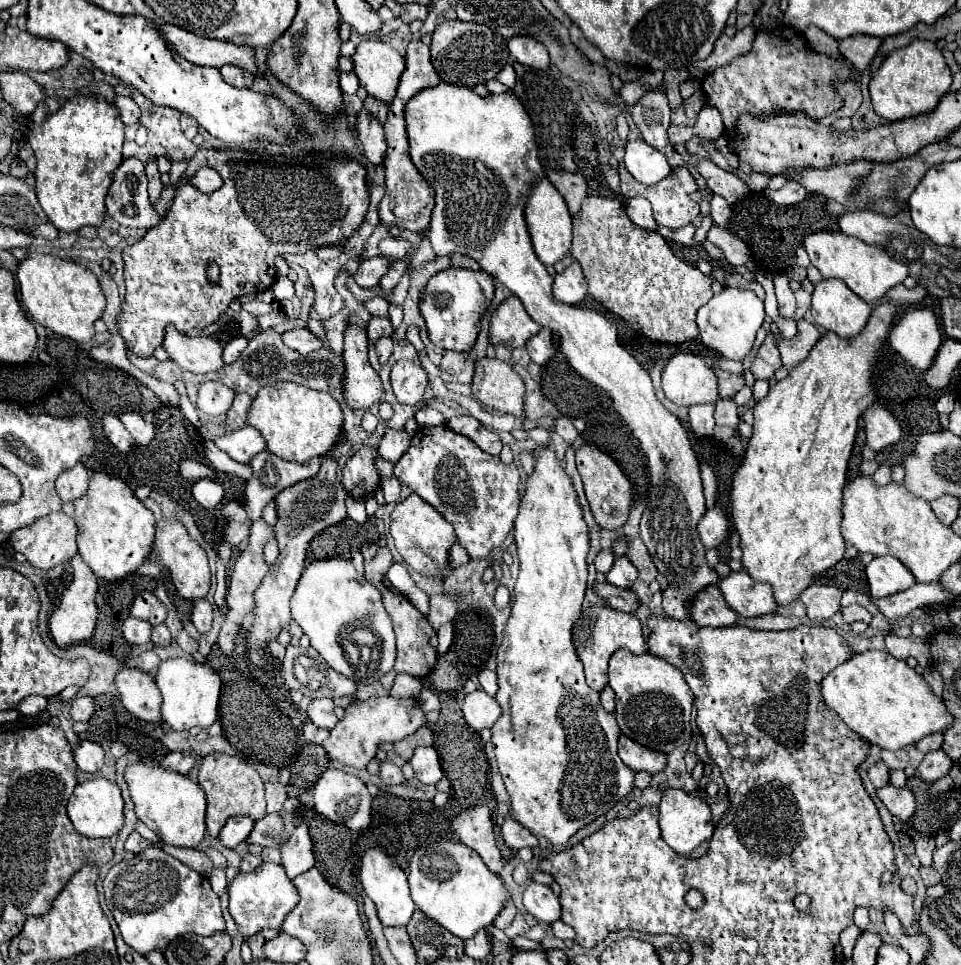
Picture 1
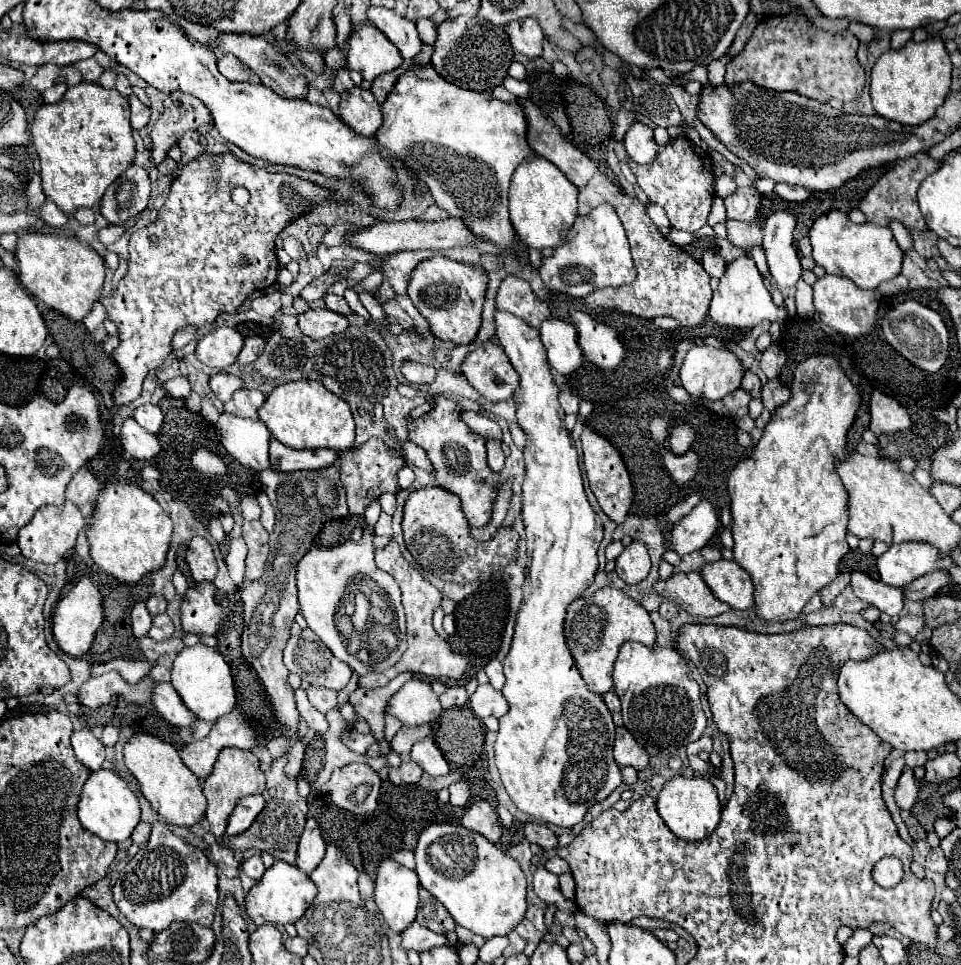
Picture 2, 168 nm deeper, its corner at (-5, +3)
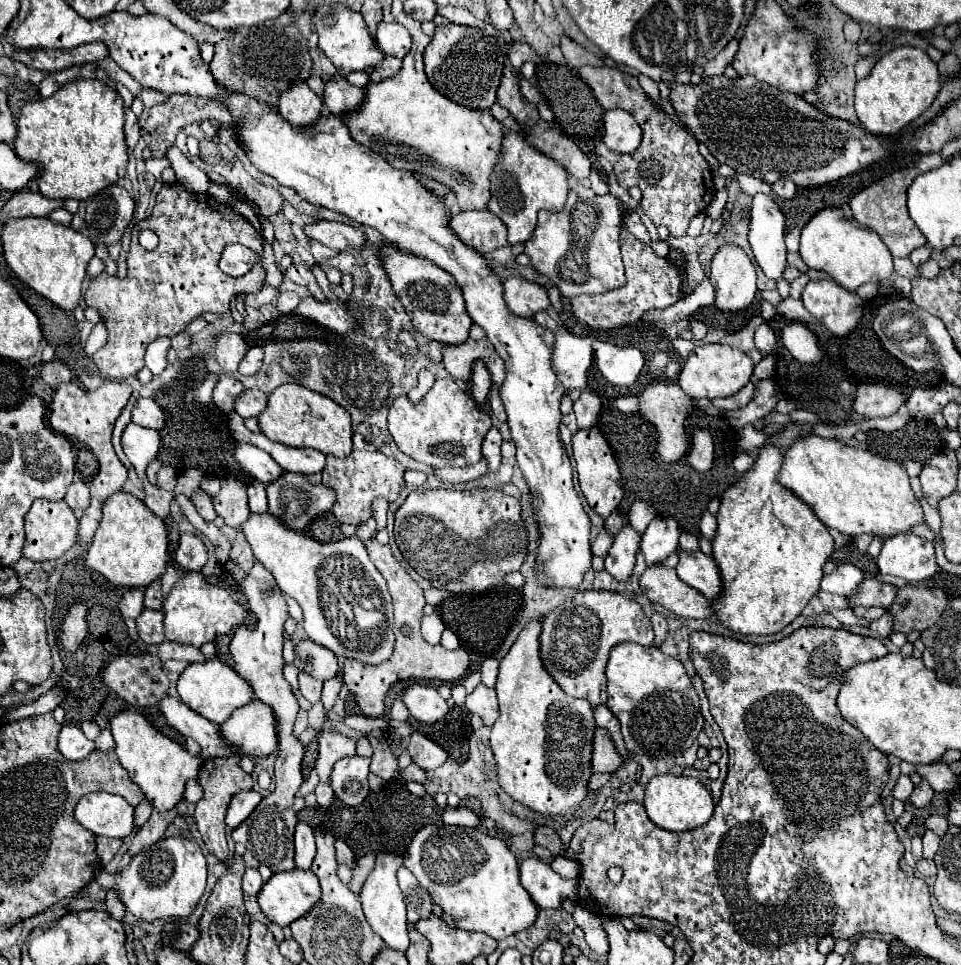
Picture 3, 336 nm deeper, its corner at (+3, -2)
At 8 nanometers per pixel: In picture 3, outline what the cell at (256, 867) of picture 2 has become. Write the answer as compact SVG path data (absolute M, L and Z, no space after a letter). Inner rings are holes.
M247 868L245 876L243 876L243 894L257 896L257 892L261 890L261 886L263 886L263 880L261 880L259 872L255 868Z

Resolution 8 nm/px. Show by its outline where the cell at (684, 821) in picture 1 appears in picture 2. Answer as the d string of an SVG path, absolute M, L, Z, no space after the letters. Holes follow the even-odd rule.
M673 777L669 779L657 797L657 811L665 825L681 839L701 841L705 839L721 819L721 803L717 799L717 789L705 777Z

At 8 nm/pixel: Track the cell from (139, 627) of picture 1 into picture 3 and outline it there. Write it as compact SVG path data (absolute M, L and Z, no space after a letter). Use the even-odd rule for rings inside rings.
M129 590L119 602L119 610L121 610L123 618L135 620L143 610L143 592L141 590Z

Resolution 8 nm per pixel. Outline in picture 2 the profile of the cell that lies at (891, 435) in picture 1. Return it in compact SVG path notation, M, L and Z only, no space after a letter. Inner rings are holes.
M875 389L871 395L871 427L869 429L875 435L881 435L881 433L905 431L909 429L909 425L911 425L911 419L905 407L897 399Z

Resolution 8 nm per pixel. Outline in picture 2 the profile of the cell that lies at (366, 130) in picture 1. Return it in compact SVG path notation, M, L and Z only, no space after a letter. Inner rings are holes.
M363 87L341 93L339 115L355 133L365 137L373 137L383 123L379 103L373 99L373 93Z

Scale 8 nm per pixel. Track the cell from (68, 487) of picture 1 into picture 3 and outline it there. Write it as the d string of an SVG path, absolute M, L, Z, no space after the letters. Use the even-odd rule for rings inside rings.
M75 480L67 494L65 494L65 502L69 504L69 508L73 510L85 510L89 506L89 488L83 480Z

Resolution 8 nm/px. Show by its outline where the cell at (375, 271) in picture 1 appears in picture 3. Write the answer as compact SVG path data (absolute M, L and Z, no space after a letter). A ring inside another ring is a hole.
M281 292L279 300L277 300L277 310L279 314L289 314L291 310L295 310L299 304L299 296L295 292Z

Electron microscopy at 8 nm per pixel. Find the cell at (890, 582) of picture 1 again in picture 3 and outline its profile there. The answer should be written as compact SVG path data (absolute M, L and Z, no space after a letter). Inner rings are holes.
M917 534L893 536L893 540L883 542L877 566L883 576L897 576L905 582L927 580L937 572L935 548Z

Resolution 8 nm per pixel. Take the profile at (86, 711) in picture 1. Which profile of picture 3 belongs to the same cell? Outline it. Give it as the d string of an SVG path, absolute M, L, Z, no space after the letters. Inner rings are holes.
M119 656L105 668L103 682L127 704L157 704L169 690L169 678L157 656Z

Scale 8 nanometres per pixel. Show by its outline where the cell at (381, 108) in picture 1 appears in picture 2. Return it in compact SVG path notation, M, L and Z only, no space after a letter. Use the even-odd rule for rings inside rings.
M403 63L401 67L397 67L397 69L393 69L393 71L385 73L385 75L379 75L379 77L373 81L371 91L373 91L373 95L375 95L375 99L377 99L379 103L383 103L383 101L385 101L387 93L393 89L393 83L397 81L397 77L401 75L401 71L403 71L403 69L407 69L407 65L405 65L405 63Z

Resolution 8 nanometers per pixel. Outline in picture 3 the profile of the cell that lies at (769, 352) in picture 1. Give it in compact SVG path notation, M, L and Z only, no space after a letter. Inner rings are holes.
M763 356L763 360L755 366L755 372L753 372L753 378L771 378L773 372L775 372L775 364L777 364L777 358L775 356Z

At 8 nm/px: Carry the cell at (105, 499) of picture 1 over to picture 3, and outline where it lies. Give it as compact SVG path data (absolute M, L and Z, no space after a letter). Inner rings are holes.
M127 492L111 494L103 502L103 518L87 552L87 566L101 572L113 586L141 588L157 580L167 568L167 528L139 498Z

